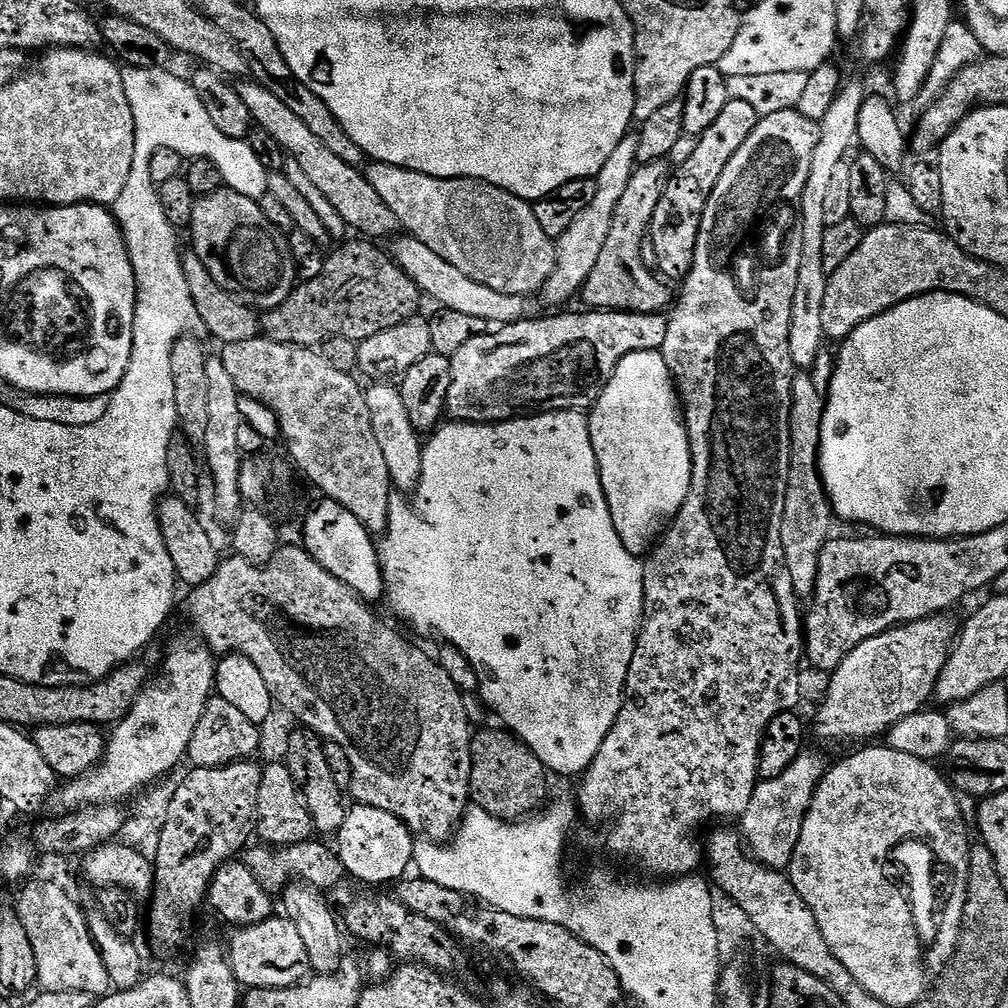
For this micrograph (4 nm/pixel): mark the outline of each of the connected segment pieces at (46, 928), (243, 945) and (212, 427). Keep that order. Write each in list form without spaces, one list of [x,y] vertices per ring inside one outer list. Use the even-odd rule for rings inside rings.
[[[35,880],[23,885],[18,913],[37,959],[37,985],[46,992],[80,990],[93,998],[107,996],[113,982],[92,941],[86,912],[72,901],[62,885],[52,880]]]
[[[273,915],[271,920],[260,924],[249,924],[235,929],[230,944],[230,959],[236,980],[245,989],[254,988],[294,988],[307,981],[312,972],[310,953],[306,942],[298,934],[298,926],[283,915]]]
[[[210,358],[206,362],[206,378],[208,379],[209,407],[206,422],[206,434],[202,441],[203,459],[208,459],[208,468],[212,471],[212,488],[216,491],[216,508],[228,526],[235,525],[241,512],[246,508],[246,497],[240,491],[240,470],[242,453],[238,450],[238,426],[241,424],[238,402],[240,391],[234,386],[226,366],[218,358]]]

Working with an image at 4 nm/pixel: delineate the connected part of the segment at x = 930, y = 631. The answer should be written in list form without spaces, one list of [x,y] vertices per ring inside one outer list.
[[[941,614],[938,616],[927,616],[921,620],[910,621],[908,624],[901,624],[899,627],[891,628],[884,633],[880,633],[877,637],[872,637],[868,641],[862,642],[856,649],[850,650],[850,652],[846,654],[845,660],[831,673],[830,679],[832,679],[832,681],[828,684],[828,693],[825,694],[824,701],[820,704],[820,713],[816,716],[817,734],[824,740],[864,740],[860,742],[872,742],[875,741],[872,740],[875,736],[883,737],[889,728],[893,728],[898,722],[902,722],[902,718],[921,711],[921,709],[927,705],[924,703],[926,703],[928,699],[930,701],[933,699],[936,683],[942,674],[942,670],[946,666],[948,653],[952,651],[953,643],[958,635],[958,624],[955,624],[950,617],[951,615]]]

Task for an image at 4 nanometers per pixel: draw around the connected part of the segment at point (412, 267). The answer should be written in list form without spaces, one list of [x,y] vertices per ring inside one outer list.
[[[404,234],[394,241],[394,248],[390,254],[397,265],[414,281],[423,295],[428,295],[439,307],[450,310],[459,310],[462,314],[473,315],[474,318],[482,318],[494,326],[512,324],[525,317],[526,300],[523,296],[501,294],[498,290],[492,290],[482,283],[474,282],[467,278],[462,270],[455,269],[450,262],[439,258],[438,254],[431,250],[425,243]]]

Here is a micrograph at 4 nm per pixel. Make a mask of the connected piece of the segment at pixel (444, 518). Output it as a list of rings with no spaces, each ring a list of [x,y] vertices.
[[[573,410],[524,414],[519,418],[501,419],[495,424],[448,422],[437,427],[430,439],[429,444],[427,441],[423,445],[420,481],[411,497],[412,504],[404,501],[407,499],[396,498],[388,511],[388,531],[383,533],[379,549],[380,566],[387,585],[386,600],[406,623],[413,624],[420,632],[437,632],[441,641],[453,644],[472,663],[480,683],[479,699],[484,699],[505,720],[503,723],[544,765],[560,759],[564,768],[571,764],[577,770],[589,768],[594,754],[598,754],[602,742],[606,742],[606,734],[610,734],[624,708],[626,674],[634,658],[640,622],[644,618],[644,564],[641,557],[630,554],[630,550],[622,546],[622,538],[618,538],[618,530],[614,530],[614,518],[610,518],[610,506],[602,490],[598,458],[594,458],[594,446],[590,442],[588,416],[583,411]]]

